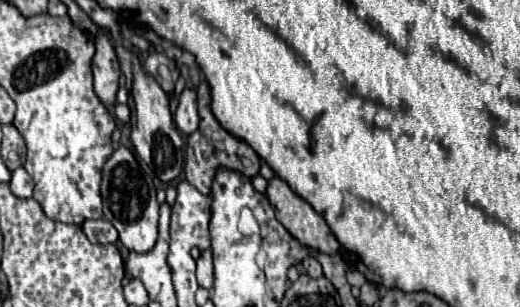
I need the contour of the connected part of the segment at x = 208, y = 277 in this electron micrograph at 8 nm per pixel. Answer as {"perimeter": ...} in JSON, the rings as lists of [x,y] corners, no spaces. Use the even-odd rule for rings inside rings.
{"perimeter":[[[201,250],[197,258],[197,282],[203,288],[213,288],[213,258],[211,250]]]}

